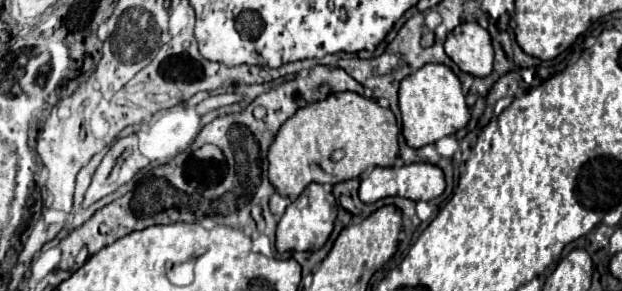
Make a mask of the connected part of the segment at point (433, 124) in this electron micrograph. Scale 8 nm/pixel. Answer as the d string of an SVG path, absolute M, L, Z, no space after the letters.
M427 63L401 81L399 109L403 121L403 137L407 145L415 149L453 135L455 131L463 129L471 117L471 109L465 103L459 77L453 73L453 69L441 63Z

